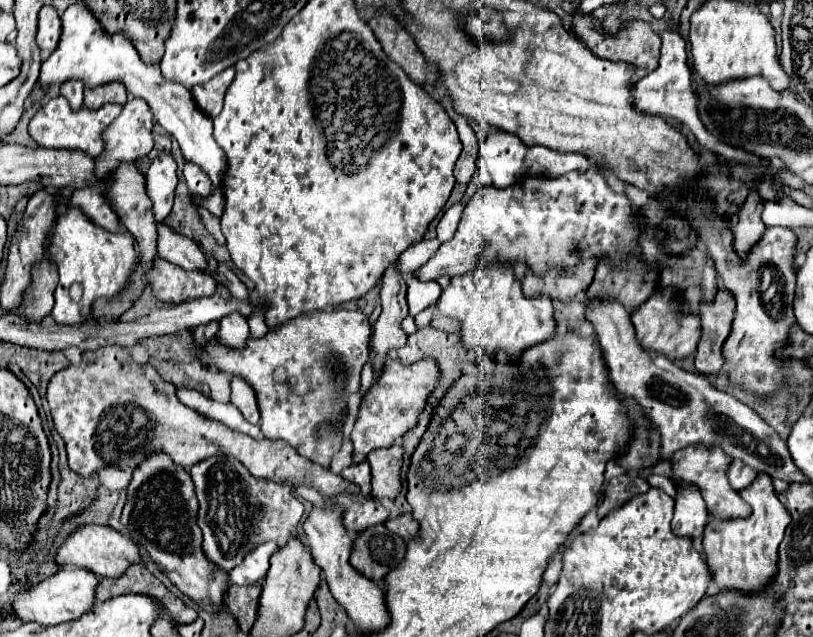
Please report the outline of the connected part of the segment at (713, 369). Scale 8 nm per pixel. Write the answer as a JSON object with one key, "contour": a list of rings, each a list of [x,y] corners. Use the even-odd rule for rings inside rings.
{"contour":[[[721,285],[717,299],[711,307],[701,307],[701,341],[695,353],[695,367],[701,375],[717,375],[723,357],[721,347],[727,341],[735,319],[735,299]]]}

